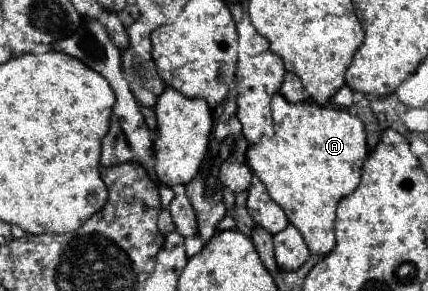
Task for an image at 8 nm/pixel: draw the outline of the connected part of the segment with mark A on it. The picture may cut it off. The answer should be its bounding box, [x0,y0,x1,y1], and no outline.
[248,94,366,254]

